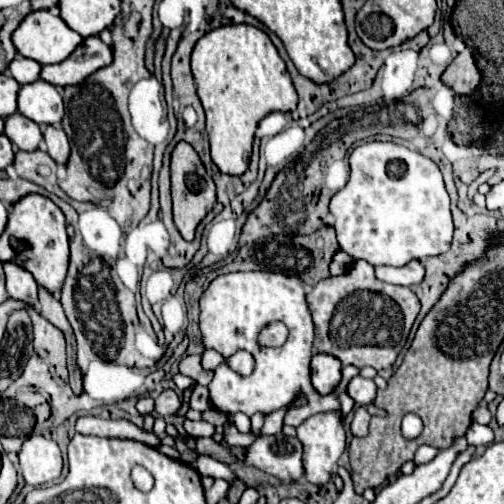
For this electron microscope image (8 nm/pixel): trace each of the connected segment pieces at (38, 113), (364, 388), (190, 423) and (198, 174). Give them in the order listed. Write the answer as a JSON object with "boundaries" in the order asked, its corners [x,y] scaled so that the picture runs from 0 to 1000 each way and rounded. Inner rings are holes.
{"boundaries":[[[[69,159],[69,167],[46,167],[34,202],[38,222],[81,250],[117,246],[129,222],[117,179],[89,159]]],[[[716,746],[696,750],[696,758],[688,762],[688,782],[716,806],[728,806],[744,794],[744,774],[748,774],[744,758],[716,750]]],[[[367,829],[363,837],[363,849],[375,865],[423,865],[427,861],[427,845],[415,841],[415,837],[403,837],[403,833],[375,833]]],[[[351,282],[339,306],[339,385],[343,385],[343,437],[351,456],[367,476],[383,476],[391,444],[411,429],[411,421],[427,405],[427,365],[423,353],[411,349],[395,306],[371,282]]]]}

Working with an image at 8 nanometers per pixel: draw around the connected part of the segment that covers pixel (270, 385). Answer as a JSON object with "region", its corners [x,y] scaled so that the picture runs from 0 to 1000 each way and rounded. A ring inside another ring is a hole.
{"region":[[[454,540],[431,548],[411,567],[395,591],[395,655],[403,687],[431,694],[446,710],[470,694],[490,694],[506,706],[506,734],[498,746],[474,746],[450,722],[435,722],[423,734],[423,754],[411,770],[427,813],[446,821],[482,817],[490,825],[510,817],[538,821],[558,806],[573,806],[581,786],[601,778],[613,802],[573,810],[565,825],[565,841],[589,849],[621,821],[665,817],[677,810],[669,778],[633,786],[633,778],[617,770],[613,718],[621,706],[625,663],[605,587],[605,563],[593,548],[562,548],[554,540]],[[542,635],[558,635],[573,651],[573,671],[558,690],[518,690],[510,683],[510,663]]]}

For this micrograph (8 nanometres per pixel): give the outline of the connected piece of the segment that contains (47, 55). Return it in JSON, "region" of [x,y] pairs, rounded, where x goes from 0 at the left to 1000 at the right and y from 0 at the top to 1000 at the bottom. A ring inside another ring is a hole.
{"region":[[[101,20],[54,28],[22,67],[22,79],[42,111],[73,119],[77,127],[113,127],[165,83],[165,75]]]}

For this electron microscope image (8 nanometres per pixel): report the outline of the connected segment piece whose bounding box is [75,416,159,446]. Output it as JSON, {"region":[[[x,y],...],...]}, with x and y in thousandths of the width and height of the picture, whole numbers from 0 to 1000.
{"region":[[[161,825],[149,841],[149,853],[157,861],[185,861],[185,865],[200,865],[200,869],[280,873],[296,885],[315,881],[315,869],[304,857],[288,857],[288,853],[264,845],[256,833],[204,833],[192,825]]]}

